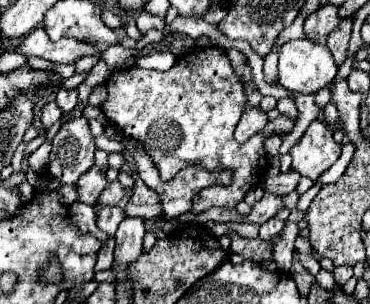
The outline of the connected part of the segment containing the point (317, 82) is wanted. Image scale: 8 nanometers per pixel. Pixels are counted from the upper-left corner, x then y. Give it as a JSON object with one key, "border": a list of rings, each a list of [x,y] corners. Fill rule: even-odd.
{"border":[[[307,38],[289,40],[279,50],[279,84],[295,92],[317,92],[335,78],[337,66],[327,46]]]}

